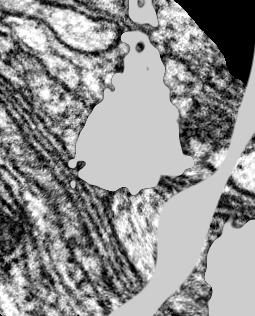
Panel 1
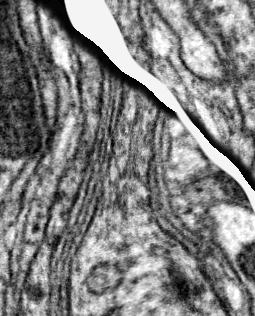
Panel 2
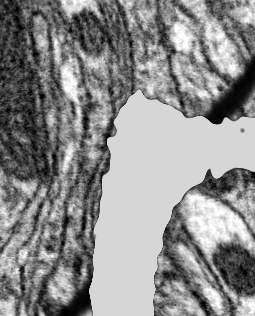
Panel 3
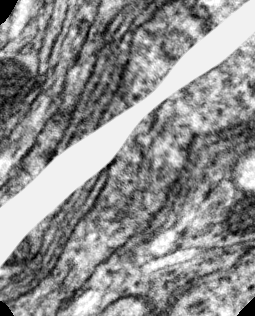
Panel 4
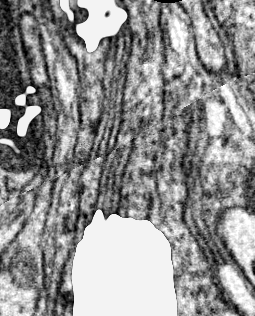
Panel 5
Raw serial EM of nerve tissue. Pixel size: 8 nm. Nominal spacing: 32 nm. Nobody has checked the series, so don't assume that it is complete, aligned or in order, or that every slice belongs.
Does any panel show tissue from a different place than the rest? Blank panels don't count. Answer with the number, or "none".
none

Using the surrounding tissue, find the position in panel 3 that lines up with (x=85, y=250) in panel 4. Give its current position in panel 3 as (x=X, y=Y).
(x=151, y=77)

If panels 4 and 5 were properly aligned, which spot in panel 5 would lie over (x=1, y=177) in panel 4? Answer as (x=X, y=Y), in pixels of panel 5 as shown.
(x=72, y=75)

